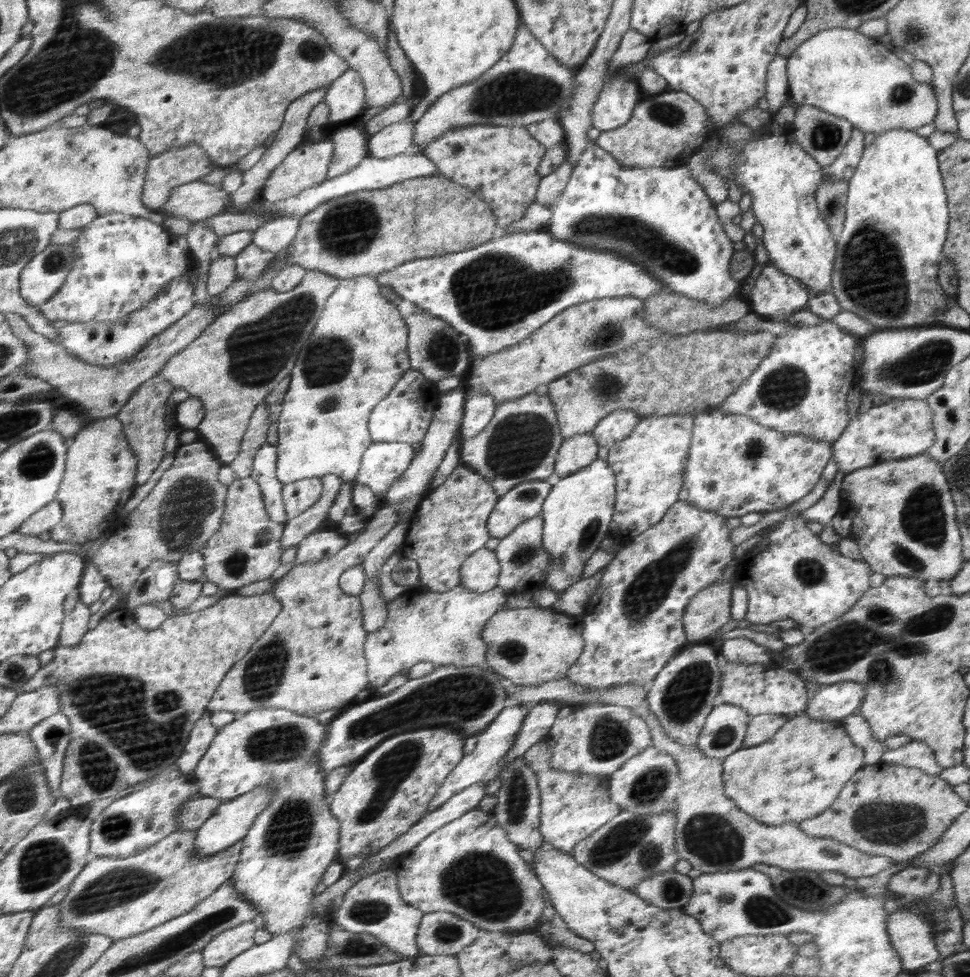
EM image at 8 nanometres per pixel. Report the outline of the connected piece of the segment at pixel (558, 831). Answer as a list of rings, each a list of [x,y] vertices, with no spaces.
[[[538,741],[538,744],[530,746],[525,752],[525,758],[528,768],[536,772],[538,787],[542,792],[542,820],[539,831],[547,846],[571,853],[581,840],[588,838],[621,811],[621,806],[608,798],[608,776],[558,771],[550,765],[550,745],[546,741]]]

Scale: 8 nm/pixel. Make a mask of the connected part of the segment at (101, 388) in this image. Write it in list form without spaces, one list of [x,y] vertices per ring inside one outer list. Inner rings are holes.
[[[258,277],[237,279],[224,294],[216,296],[214,309],[212,305],[198,304],[192,310],[192,313],[187,314],[178,324],[159,334],[142,353],[126,362],[120,362],[116,366],[95,365],[78,358],[72,352],[68,352],[68,349],[62,347],[62,344],[56,343],[35,331],[24,318],[24,315],[20,313],[8,312],[6,318],[12,326],[12,330],[16,332],[16,336],[20,336],[26,342],[26,346],[30,348],[32,362],[24,368],[23,372],[26,375],[42,378],[52,383],[60,395],[66,398],[69,407],[90,415],[91,421],[98,422],[120,414],[128,402],[132,400],[132,397],[135,396],[136,390],[146,385],[152,378],[159,376],[160,371],[164,369],[168,362],[198,340],[200,335],[219,320],[224,313],[236,308],[236,305],[242,304],[242,301],[248,298],[251,288],[258,280]]]

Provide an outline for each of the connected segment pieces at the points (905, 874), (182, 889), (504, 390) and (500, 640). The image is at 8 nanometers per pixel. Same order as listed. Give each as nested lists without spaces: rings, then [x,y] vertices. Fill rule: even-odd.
[[[924,867],[902,868],[888,881],[888,890],[908,898],[921,897],[940,889],[940,873]]]
[[[178,830],[132,857],[92,857],[61,902],[63,928],[85,935],[104,934],[115,942],[156,929],[197,909],[235,876],[244,850],[244,842],[240,841],[214,856],[198,856],[198,836],[196,830]]]
[[[632,296],[604,297],[575,304],[572,310],[562,310],[519,344],[475,361],[470,369],[467,390],[490,393],[498,406],[504,401],[535,392],[540,384],[547,385],[588,362],[614,356],[620,350],[632,348],[636,342],[647,341],[664,333],[648,323],[644,299]]]
[[[507,605],[500,609],[483,630],[483,639],[487,642],[487,666],[508,684],[540,685],[544,682],[555,681],[567,677],[572,665],[578,661],[586,648],[583,638],[583,615],[566,615],[557,613],[552,608],[524,607],[509,608]]]

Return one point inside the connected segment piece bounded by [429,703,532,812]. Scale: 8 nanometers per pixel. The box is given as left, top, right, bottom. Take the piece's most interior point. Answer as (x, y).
(497, 739)

